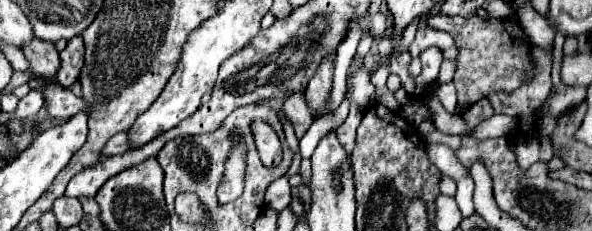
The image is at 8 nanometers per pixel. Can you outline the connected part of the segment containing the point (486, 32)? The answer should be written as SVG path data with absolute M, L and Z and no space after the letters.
M430 16L428 26L448 32L460 50L454 84L458 90L458 114L466 112L474 102L490 92L516 90L532 74L530 40L524 30L510 18L460 18L460 16Z

